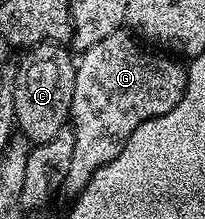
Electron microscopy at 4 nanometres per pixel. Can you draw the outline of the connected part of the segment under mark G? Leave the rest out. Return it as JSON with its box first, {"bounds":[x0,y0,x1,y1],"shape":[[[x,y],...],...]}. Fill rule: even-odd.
{"bounds":[65,32,187,192],"shape":[[[116,32],[105,36],[105,40],[97,40],[97,44],[82,51],[75,68],[75,87],[69,119],[73,132],[73,160],[69,160],[69,172],[65,183],[66,189],[69,188],[72,192],[83,190],[87,186],[87,181],[102,166],[116,158],[129,140],[129,136],[142,122],[169,112],[179,103],[181,96],[187,90],[187,66],[179,63],[182,61],[166,53],[156,52],[146,45],[138,46],[134,42],[136,39],[130,33],[127,33],[128,35],[123,33]]]}

